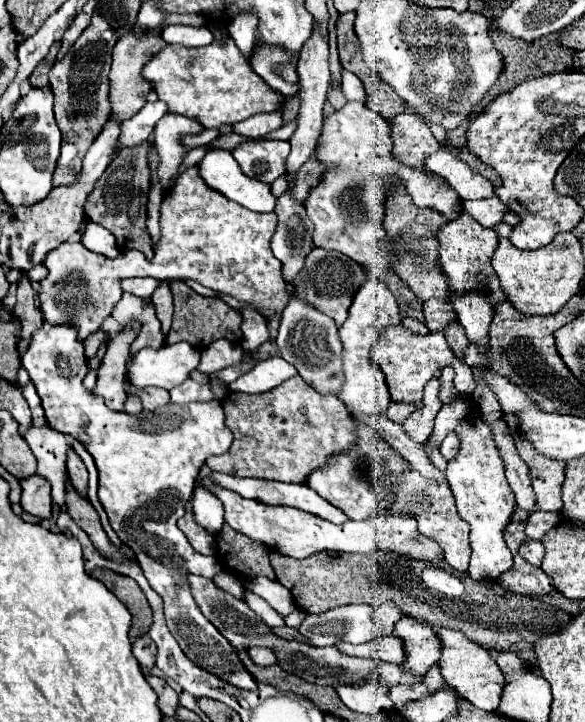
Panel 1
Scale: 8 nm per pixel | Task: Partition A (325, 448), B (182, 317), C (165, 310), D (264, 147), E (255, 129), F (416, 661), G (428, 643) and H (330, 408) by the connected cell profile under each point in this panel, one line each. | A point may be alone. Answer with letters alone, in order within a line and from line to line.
A H
B
C
D
E
F G

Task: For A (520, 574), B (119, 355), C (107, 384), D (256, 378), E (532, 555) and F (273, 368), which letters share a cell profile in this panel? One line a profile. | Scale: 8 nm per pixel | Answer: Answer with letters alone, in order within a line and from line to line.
A
B C
D F
E

